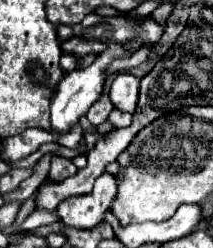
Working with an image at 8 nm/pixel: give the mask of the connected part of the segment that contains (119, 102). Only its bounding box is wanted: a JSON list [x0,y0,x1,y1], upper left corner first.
[110,73,140,113]

